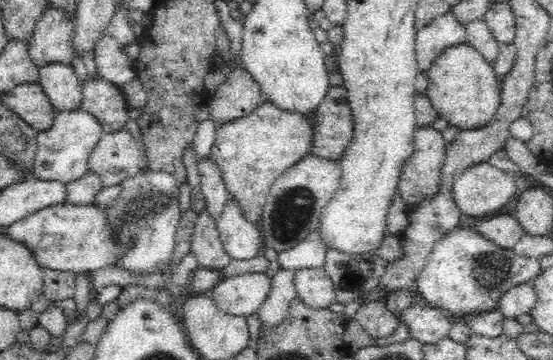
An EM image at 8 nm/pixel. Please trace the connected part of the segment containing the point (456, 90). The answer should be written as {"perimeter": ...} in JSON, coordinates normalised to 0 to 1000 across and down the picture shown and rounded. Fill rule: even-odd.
{"perimeter":[[[844,117],[805,133],[776,189],[769,258],[796,325],[828,358],[863,358],[890,333],[904,294],[906,236],[892,175]]]}

